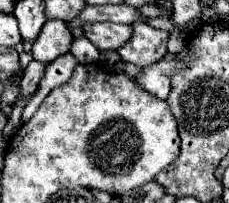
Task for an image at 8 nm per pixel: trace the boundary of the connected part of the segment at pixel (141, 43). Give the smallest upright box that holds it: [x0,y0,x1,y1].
[118,23,168,67]

